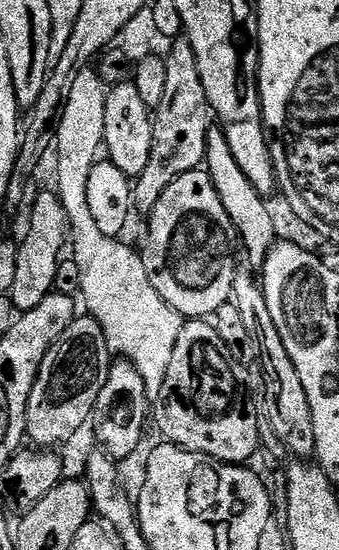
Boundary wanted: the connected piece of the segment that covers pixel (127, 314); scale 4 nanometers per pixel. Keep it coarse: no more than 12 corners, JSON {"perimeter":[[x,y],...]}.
{"perimeter":[[93,67],[63,108],[56,193],[85,311],[146,392],[164,386],[184,317],[141,255],[102,234],[88,176],[107,86]]}

